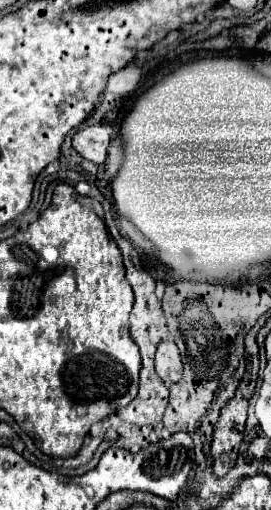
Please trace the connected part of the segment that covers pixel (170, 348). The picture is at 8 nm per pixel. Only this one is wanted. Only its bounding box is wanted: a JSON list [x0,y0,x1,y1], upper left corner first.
[155,342,183,384]

